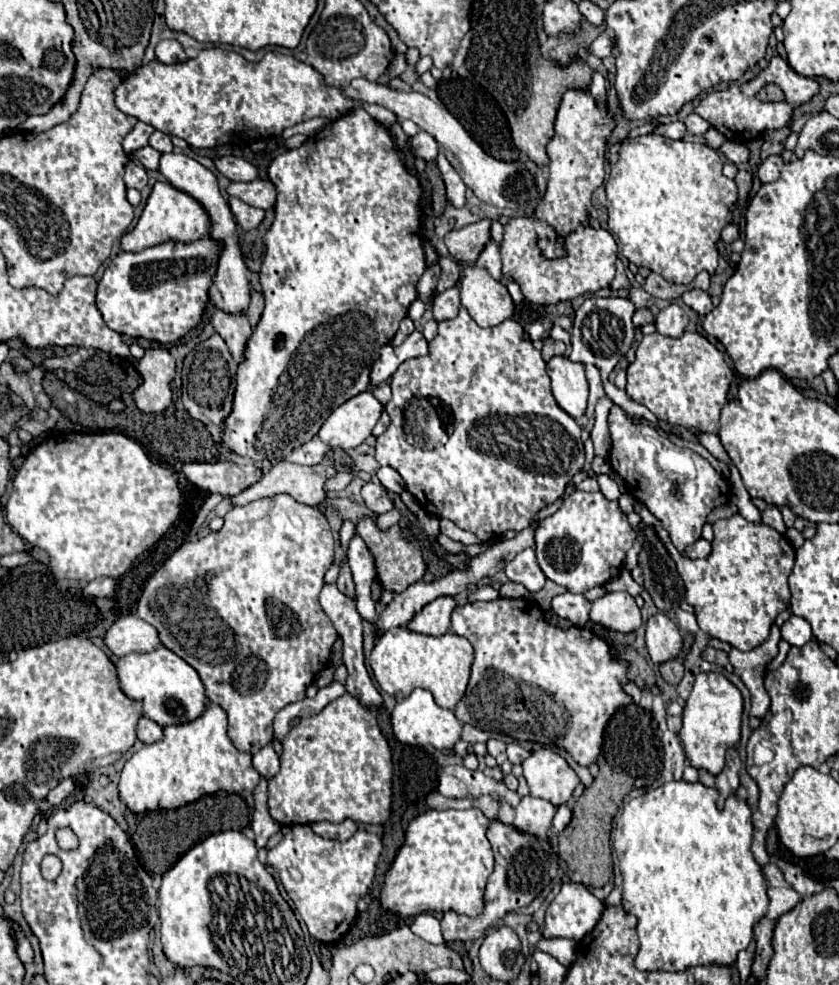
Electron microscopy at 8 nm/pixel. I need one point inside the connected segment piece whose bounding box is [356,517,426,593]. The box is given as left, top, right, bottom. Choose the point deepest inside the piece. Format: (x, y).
(399, 563)

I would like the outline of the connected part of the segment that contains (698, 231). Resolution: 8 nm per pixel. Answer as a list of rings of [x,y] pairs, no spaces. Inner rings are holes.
[[[654,133],[626,139],[606,185],[608,229],[620,241],[622,255],[636,267],[646,267],[670,283],[688,285],[700,271],[714,275],[718,265],[716,241],[720,241],[722,227],[730,223],[730,205],[738,199],[736,183],[722,175],[722,165],[718,151],[702,143],[672,141]]]

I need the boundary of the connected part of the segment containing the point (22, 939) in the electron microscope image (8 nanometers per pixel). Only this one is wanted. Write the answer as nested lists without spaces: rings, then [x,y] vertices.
[[[16,927],[16,939],[18,939],[18,947],[16,947],[16,951],[18,951],[20,959],[22,959],[24,963],[32,963],[32,961],[34,961],[34,951],[32,951],[30,941],[26,939],[26,935],[22,933],[20,927]]]

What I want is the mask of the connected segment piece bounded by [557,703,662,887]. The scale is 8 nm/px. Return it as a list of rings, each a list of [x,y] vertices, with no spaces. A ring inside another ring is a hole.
[[[632,703],[624,709],[620,709],[610,719],[606,733],[604,733],[604,745],[602,745],[602,753],[598,759],[596,779],[588,767],[580,767],[578,763],[574,763],[574,759],[566,751],[559,749],[557,753],[570,763],[570,767],[580,777],[580,785],[578,785],[578,789],[574,790],[571,800],[576,801],[582,795],[576,801],[574,817],[572,817],[570,825],[558,835],[560,855],[568,863],[570,881],[584,883],[586,887],[602,887],[614,877],[608,841],[610,841],[610,823],[612,823],[614,815],[618,813],[618,807],[622,805],[624,797],[636,787],[636,779],[640,779],[642,775],[654,775],[654,779],[656,779],[660,769],[662,769],[658,751],[652,743],[650,713],[644,711],[642,707],[638,707],[636,703]],[[593,780],[594,783],[592,783]]]

